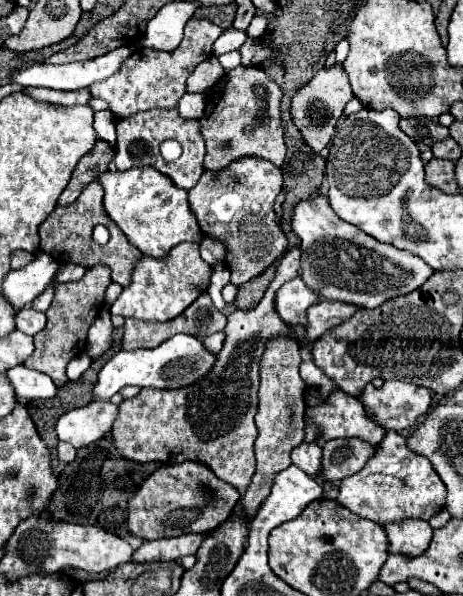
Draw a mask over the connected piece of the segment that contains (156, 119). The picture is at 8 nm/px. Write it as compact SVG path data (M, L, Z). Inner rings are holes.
M172 108L172 110L148 110L144 114L134 114L132 118L118 120L116 130L118 130L118 140L116 140L114 164L118 170L128 170L134 166L152 166L158 172L162 172L164 176L172 178L172 182L184 190L194 188L198 178L204 174L204 166L202 166L204 140L200 134L200 122L182 118L176 108ZM166 138L174 138L182 146L182 156L174 162L166 162L160 156L160 144Z

